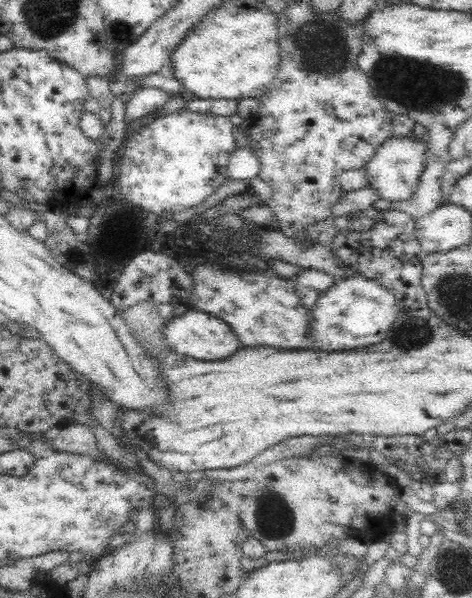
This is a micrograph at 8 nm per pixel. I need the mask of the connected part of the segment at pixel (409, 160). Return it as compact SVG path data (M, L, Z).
M424 136L424 142L418 142L405 137L387 138L383 143L373 151L371 159L367 160L363 170L369 189L372 189L379 196L379 200L396 202L413 200L413 193L417 185L419 174L424 166L426 158L426 141L428 136Z

